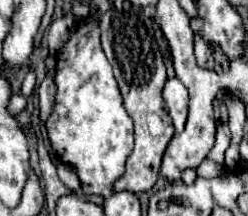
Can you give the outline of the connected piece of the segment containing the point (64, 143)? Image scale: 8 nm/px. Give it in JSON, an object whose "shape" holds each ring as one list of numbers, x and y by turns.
{"shape":[[93,16,79,24,65,48,61,50,57,58,57,74,55,74,55,84,57,84,57,102,53,114,47,118,47,134,49,134,49,144,57,152,63,164,71,166,73,172,81,180,81,190,85,194,101,194,109,198,109,194,115,194,113,182,121,178,125,172,125,162,133,150,133,120,129,118,113,70,105,58,105,52,101,50,99,42,99,18]]}

